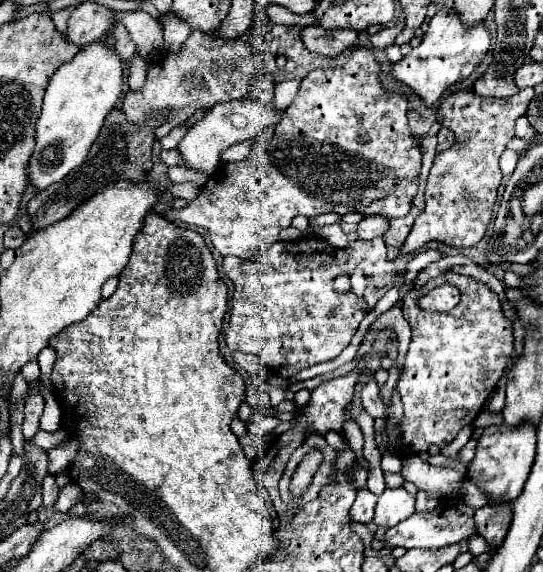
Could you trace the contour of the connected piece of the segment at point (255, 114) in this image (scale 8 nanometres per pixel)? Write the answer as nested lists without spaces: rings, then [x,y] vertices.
[[[248,99],[218,103],[210,109],[210,113],[204,119],[194,123],[184,135],[184,139],[180,141],[178,151],[182,155],[184,167],[212,175],[220,165],[220,155],[224,149],[232,147],[234,143],[242,143],[246,139],[256,137],[266,125],[276,125],[280,119],[282,119],[282,113],[276,113],[272,103],[264,105],[260,101],[248,101]]]

